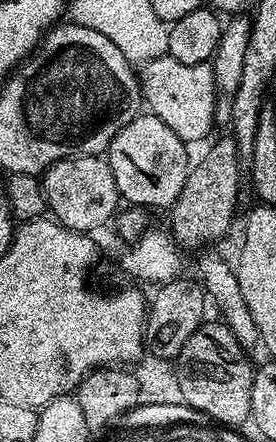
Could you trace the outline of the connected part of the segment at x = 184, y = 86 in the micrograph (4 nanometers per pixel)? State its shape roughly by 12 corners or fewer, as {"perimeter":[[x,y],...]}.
{"perimeter":[[213,63],[141,65],[145,107],[184,142],[215,131]]}

